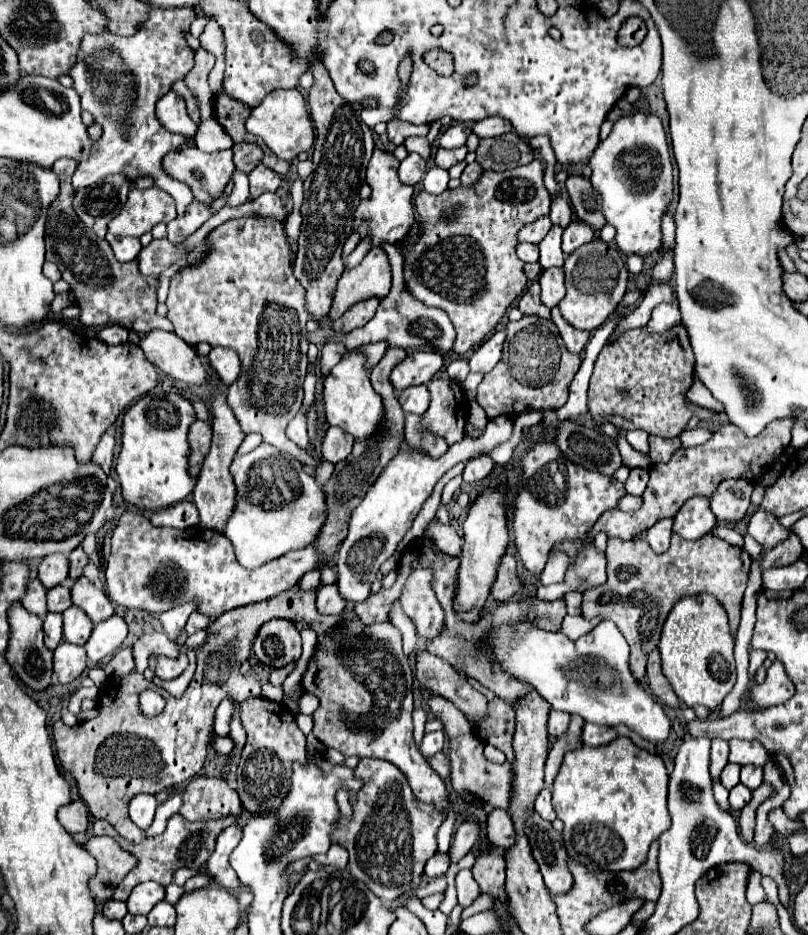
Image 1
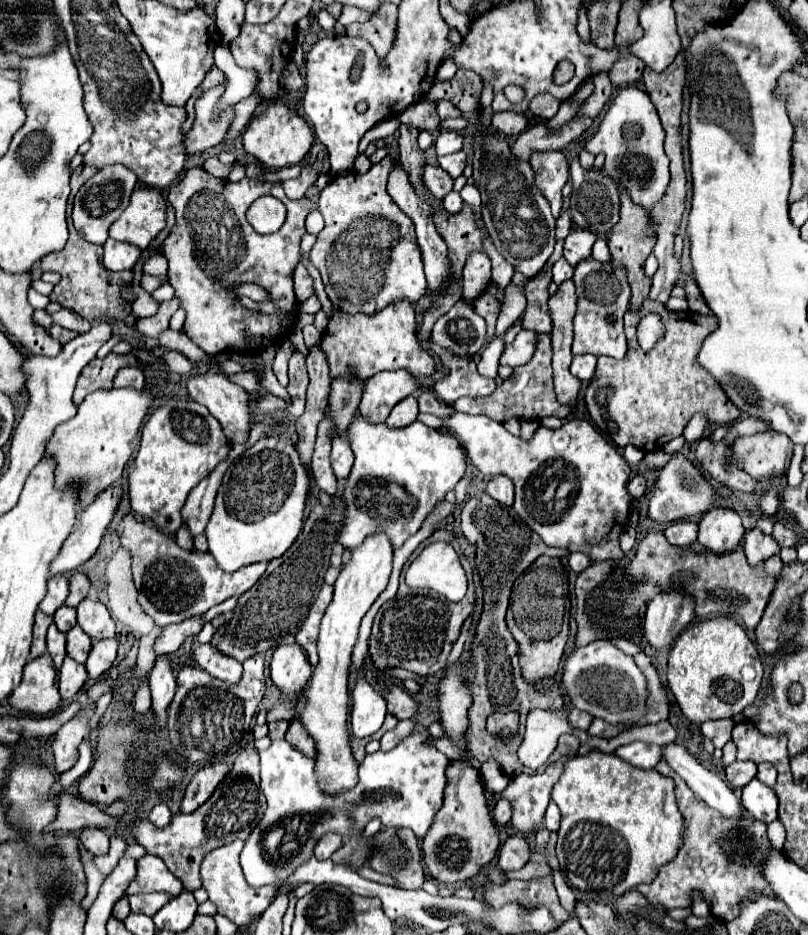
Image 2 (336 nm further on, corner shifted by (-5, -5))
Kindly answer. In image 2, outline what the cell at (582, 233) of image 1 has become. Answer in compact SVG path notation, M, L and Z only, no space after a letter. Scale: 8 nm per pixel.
M572 230L566 238L564 244L564 258L568 260L568 264L576 266L580 260L588 258L592 254L592 246L596 242L596 236L588 230Z

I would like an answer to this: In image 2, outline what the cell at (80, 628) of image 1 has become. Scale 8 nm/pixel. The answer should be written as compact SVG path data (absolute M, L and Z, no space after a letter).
M74 626L70 632L66 632L66 654L70 654L70 658L74 658L76 662L84 664L88 658L88 652L92 648L92 638L80 628Z

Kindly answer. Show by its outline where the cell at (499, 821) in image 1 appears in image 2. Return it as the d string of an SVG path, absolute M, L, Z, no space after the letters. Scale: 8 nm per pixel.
M510 836L506 838L506 842L500 846L500 852L498 852L498 866L504 870L504 872L510 872L510 870L520 870L530 858L530 848L526 844L524 838L520 836Z

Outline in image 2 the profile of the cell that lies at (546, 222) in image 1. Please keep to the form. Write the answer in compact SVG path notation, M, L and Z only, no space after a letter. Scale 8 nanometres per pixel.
M562 212L560 218L556 220L556 240L566 238L568 232L570 232L570 228L572 228L572 218L570 218L568 212Z

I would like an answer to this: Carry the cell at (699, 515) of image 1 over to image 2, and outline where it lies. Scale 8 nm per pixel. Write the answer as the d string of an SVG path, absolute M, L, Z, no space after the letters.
M712 508L698 522L698 542L712 552L734 550L742 534L740 516L730 508Z

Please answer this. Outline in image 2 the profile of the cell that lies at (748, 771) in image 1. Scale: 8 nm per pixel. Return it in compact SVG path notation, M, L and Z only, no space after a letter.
M762 762L762 764L758 764L756 778L766 786L774 786L776 784L776 768L772 764L768 764L768 762Z

